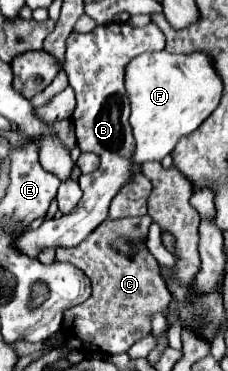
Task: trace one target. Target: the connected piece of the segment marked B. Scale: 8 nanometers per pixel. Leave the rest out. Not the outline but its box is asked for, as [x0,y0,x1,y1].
[17,22,165,256]

